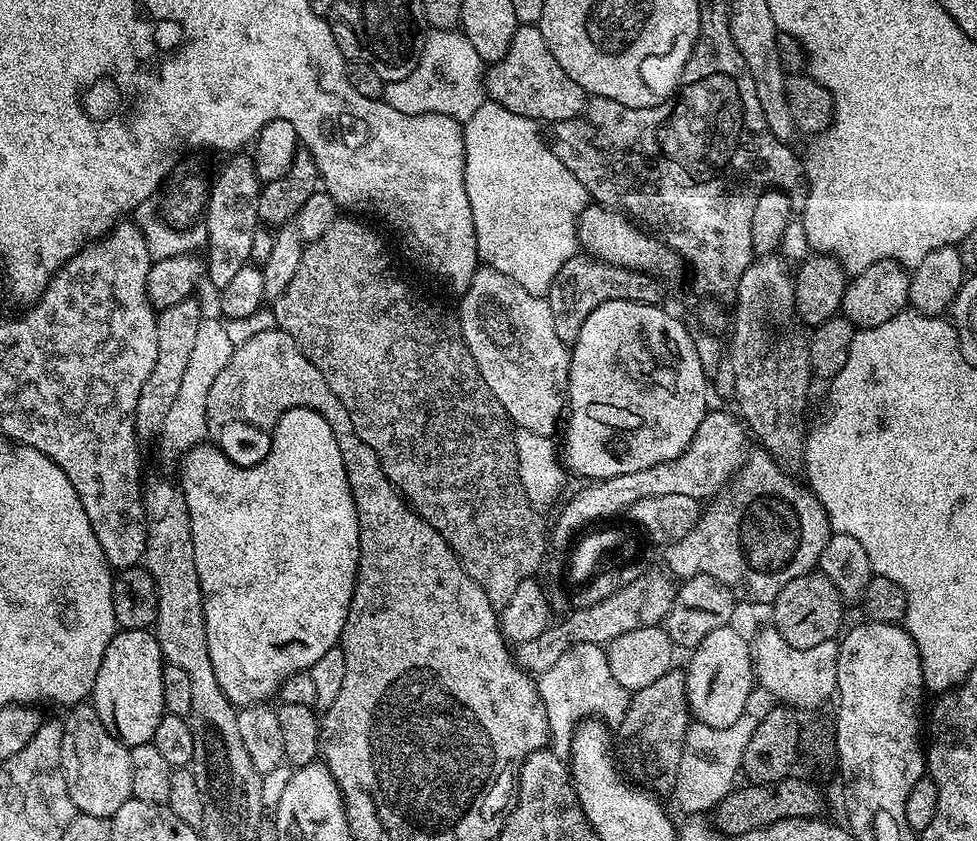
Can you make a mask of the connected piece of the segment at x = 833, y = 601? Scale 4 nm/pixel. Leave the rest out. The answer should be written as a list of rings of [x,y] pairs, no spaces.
[[[813,570],[782,586],[782,590],[770,605],[770,620],[781,638],[791,647],[806,650],[820,642],[836,640],[841,635],[845,627],[844,608],[846,601],[838,594],[834,582],[830,582],[830,578],[826,578],[818,570]]]

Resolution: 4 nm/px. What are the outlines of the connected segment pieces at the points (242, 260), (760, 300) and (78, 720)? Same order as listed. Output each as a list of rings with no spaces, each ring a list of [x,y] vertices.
[[[232,154],[227,157],[224,169],[210,184],[202,226],[208,232],[206,245],[206,280],[216,290],[225,288],[238,275],[238,270],[250,261],[250,245],[258,229],[258,198],[262,182],[256,173],[251,155]]]
[[[776,254],[756,256],[746,274],[742,274],[734,293],[736,313],[733,311],[730,316],[732,345],[728,348],[728,356],[732,359],[732,388],[736,391],[736,404],[740,407],[738,412],[747,431],[755,439],[756,436],[760,439],[759,447],[769,452],[777,464],[788,470],[796,470],[801,467],[804,459],[804,407],[808,404],[808,391],[812,388],[814,377],[806,328],[796,315],[796,282],[790,268],[788,272],[787,266],[778,257]]]
[[[91,703],[73,704],[65,712],[68,713],[62,716],[64,733],[60,761],[62,774],[66,778],[66,790],[70,790],[77,813],[110,818],[122,810],[128,800],[133,799],[134,777],[130,771],[129,748],[114,738],[106,726],[102,726],[102,718],[98,718]]]

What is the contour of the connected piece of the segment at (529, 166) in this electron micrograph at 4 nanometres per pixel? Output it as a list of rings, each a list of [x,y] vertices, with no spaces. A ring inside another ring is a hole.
[[[485,99],[484,104],[478,106],[478,110],[474,110],[474,114],[470,114],[468,120],[463,121],[462,127],[464,129],[466,198],[470,198],[470,214],[474,218],[476,254],[479,263],[506,274],[506,278],[514,278],[514,282],[518,282],[518,286],[530,290],[530,294],[547,297],[550,282],[554,282],[554,274],[558,274],[558,270],[562,270],[562,262],[577,255],[576,223],[580,221],[582,210],[590,203],[588,191],[582,186],[582,182],[578,182],[578,178],[574,178],[574,174],[570,174],[570,170],[566,170],[566,166],[562,166],[562,162],[558,162],[556,155],[548,149],[545,137],[542,135],[541,125],[522,114],[514,114],[514,110],[506,110],[506,106],[502,106],[497,100]]]

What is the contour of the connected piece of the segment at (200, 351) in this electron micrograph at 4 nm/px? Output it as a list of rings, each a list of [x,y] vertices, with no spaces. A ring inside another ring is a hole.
[[[203,317],[197,331],[197,338],[193,343],[193,350],[190,353],[189,365],[186,366],[185,375],[182,377],[181,388],[178,389],[177,397],[170,406],[163,422],[163,430],[160,432],[158,443],[166,452],[181,455],[207,439],[208,419],[210,413],[206,401],[210,394],[210,387],[218,373],[230,362],[233,356],[235,344],[230,341],[227,335],[224,322],[214,318]]]

